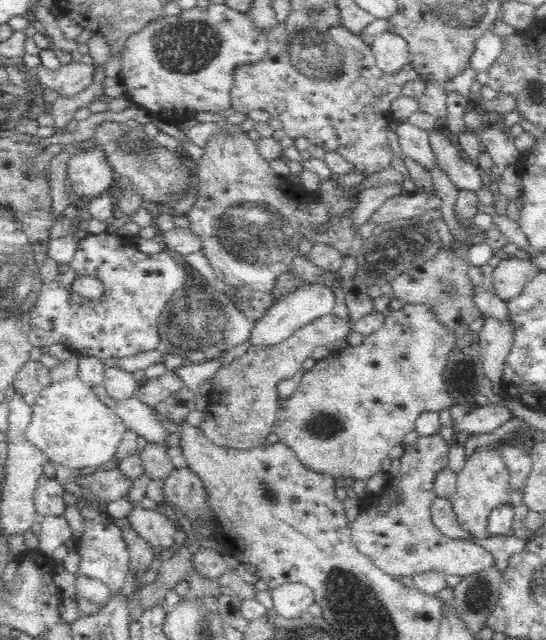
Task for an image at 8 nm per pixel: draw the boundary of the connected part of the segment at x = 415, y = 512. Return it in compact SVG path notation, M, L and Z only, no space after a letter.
M437 434L418 437L414 444L407 446L402 456L398 456L396 469L383 492L379 508L388 508L390 516L372 514L364 506L349 524L353 544L358 550L396 578L423 570L440 570L463 577L494 563L492 553L478 541L450 537L432 520L432 501L437 497L434 480L436 474L448 467L450 444Z

